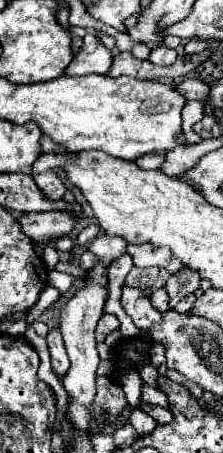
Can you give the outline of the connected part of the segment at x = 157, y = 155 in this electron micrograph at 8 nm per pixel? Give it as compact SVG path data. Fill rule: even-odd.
M155 151L147 155L138 158L138 166L145 170L160 169L161 165L165 161L166 153L162 151Z

